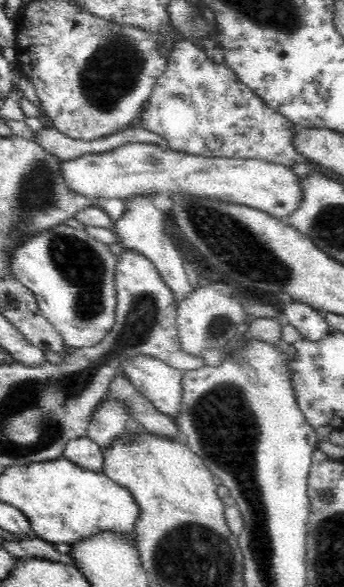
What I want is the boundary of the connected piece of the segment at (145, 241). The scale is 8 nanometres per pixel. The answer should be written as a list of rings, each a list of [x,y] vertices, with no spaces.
[[[142,194],[128,198],[124,202],[125,212],[115,221],[112,229],[117,235],[118,244],[124,249],[147,257],[158,269],[160,278],[173,291],[177,300],[188,297],[194,291],[194,287],[190,285],[184,269],[183,256],[166,234],[166,219],[171,211],[172,203],[170,197],[160,196],[160,194]]]

